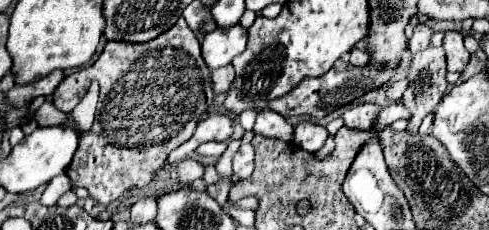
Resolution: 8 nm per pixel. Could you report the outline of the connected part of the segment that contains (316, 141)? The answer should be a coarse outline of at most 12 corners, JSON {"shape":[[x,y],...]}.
{"shape":[[299,122],[293,142],[307,152],[317,152],[329,132],[325,126]]}

